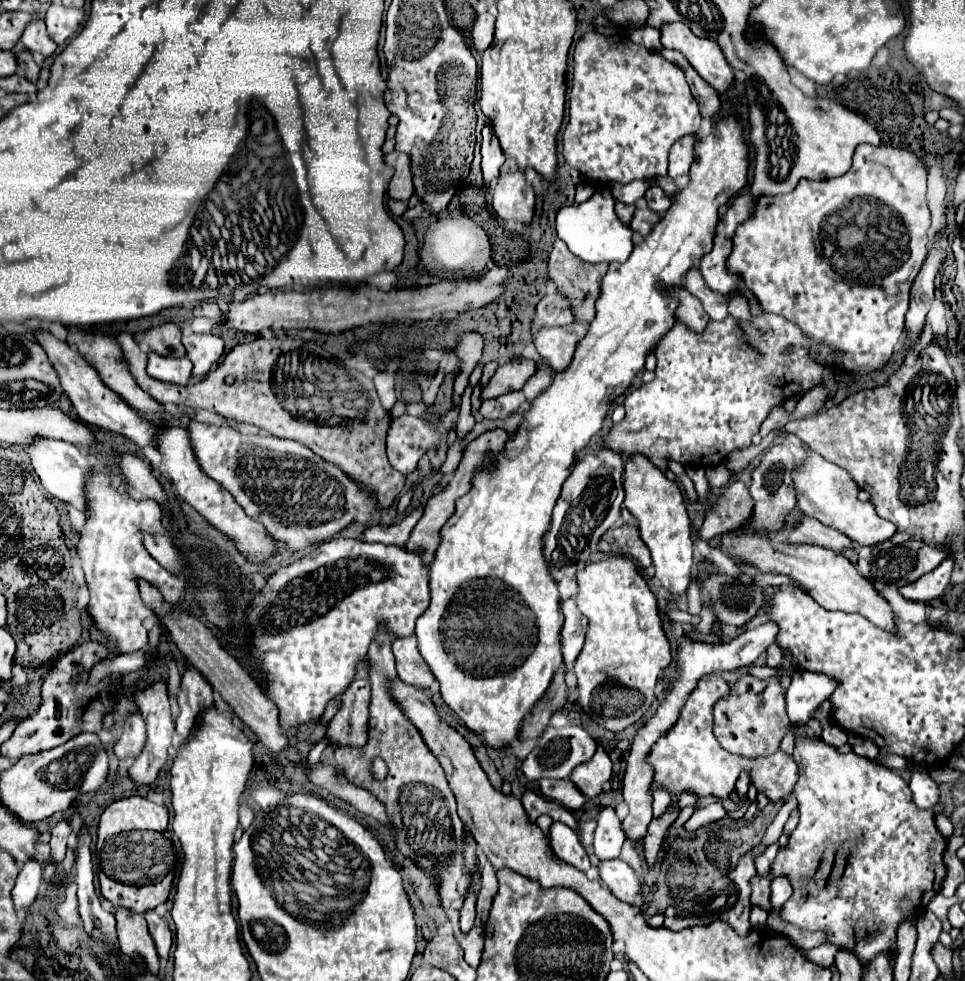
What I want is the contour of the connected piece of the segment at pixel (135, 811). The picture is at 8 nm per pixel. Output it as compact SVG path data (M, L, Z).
M140 796L122 798L110 804L100 818L96 848L100 860L100 892L114 908L128 908L144 914L168 900L176 854L168 836L166 806L152 804Z

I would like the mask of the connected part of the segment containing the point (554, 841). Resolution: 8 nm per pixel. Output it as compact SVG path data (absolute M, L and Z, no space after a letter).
M552 822L550 826L550 832L548 832L548 840L550 840L550 846L552 846L552 852L562 860L562 862L568 862L570 866L586 872L590 868L590 860L588 860L588 854L584 850L584 846L580 844L578 840L578 834L562 824L562 822Z

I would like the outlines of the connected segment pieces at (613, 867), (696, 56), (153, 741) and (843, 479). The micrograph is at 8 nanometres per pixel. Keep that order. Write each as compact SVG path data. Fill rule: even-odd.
M616 858L616 860L602 860L602 862L598 862L596 868L598 868L600 880L612 890L612 894L618 900L642 906L644 900L638 894L640 892L640 884L636 880L634 870L626 862L622 862L620 858Z
M666 22L660 26L664 48L678 50L686 56L694 70L718 92L728 90L734 80L730 64L724 60L720 46L708 38L698 38L686 24Z
M158 680L150 686L146 686L144 690L134 694L134 700L146 720L146 730L148 730L148 738L146 744L140 752L140 756L134 760L132 768L130 768L130 776L132 780L140 782L140 784L152 784L158 776L158 772L166 766L168 760L168 746L172 744L172 734L174 734L174 722L172 722L172 706L170 706L170 694L168 694L168 686L164 680Z
M808 450L806 462L792 474L794 486L798 490L798 508L804 512L808 518L816 518L822 524L836 528L838 532L846 534L850 540L858 542L860 546L876 546L880 542L890 540L896 534L896 526L880 516L876 516L874 508L870 502L860 502L858 496L858 486L844 472L844 468L824 460L820 454Z

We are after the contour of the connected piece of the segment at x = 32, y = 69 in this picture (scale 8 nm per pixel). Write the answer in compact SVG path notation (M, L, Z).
M20 50L20 52L16 52L16 62L18 62L20 72L22 72L30 82L36 82L36 80L38 80L40 66L34 62L34 58L32 58L32 54L30 54L28 50Z

